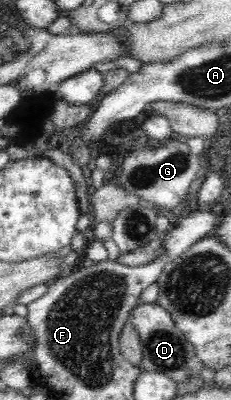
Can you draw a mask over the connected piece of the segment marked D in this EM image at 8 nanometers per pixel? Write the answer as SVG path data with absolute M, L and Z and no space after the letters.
M141 303L133 311L130 322L140 337L140 345L144 354L142 369L151 373L162 373L177 384L181 381L189 381L193 377L199 377L199 373L203 371L203 364L197 360L195 350L175 328L173 319L161 305Z

